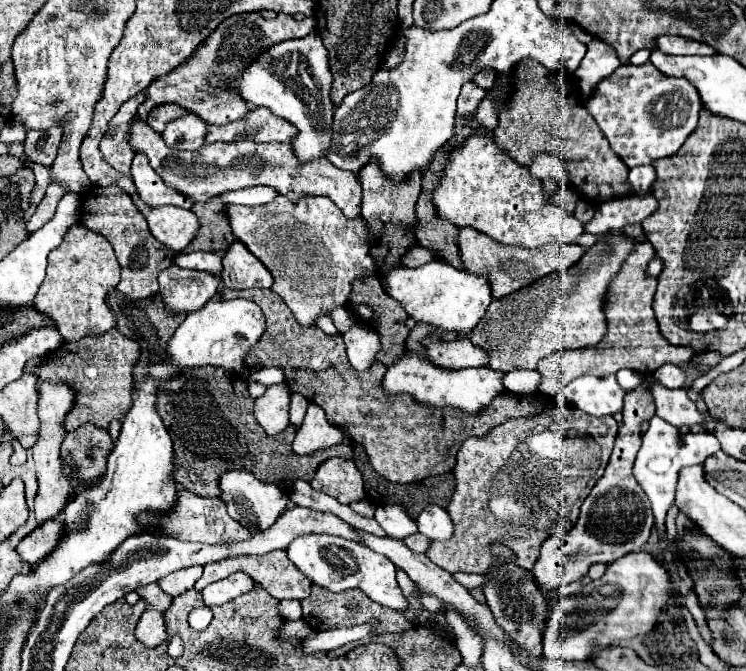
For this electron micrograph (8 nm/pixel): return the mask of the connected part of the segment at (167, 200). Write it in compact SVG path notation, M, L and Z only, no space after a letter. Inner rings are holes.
M142 152L134 156L130 174L134 178L134 184L136 184L138 192L140 192L140 198L148 206L172 204L172 206L180 206L180 208L186 208L186 210L192 208L194 200L190 202L190 198L184 198L184 194L180 194L174 188L166 186L162 182L162 178L152 170L152 166L148 164L148 158Z

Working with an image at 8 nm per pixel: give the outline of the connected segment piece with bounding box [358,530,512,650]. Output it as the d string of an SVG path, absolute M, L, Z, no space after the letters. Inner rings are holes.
M358 530L358 534L362 534L364 544L366 544L370 550L374 550L374 552L386 556L396 568L404 570L404 572L410 576L410 580L412 580L420 590L426 590L426 592L434 594L436 598L444 598L444 602L452 602L452 606L454 606L456 610L460 610L462 614L470 614L470 618L474 618L474 620L482 626L482 630L494 630L494 634L498 634L498 638L502 638L502 640L506 642L506 646L512 650L508 638L506 638L506 636L502 634L502 630L494 624L494 616L492 616L490 608L488 608L486 604L476 602L476 600L470 596L470 592L468 592L462 584L458 584L458 582L454 580L454 576L452 576L450 572L444 572L440 566L436 566L434 562L430 562L424 554L414 554L412 550L408 550L406 546L402 546L400 540L394 540L394 538L374 538L374 536L370 536L370 534L366 534L366 532L360 532L360 530Z

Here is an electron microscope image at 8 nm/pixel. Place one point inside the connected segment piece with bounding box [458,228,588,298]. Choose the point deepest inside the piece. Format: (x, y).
(509, 268)

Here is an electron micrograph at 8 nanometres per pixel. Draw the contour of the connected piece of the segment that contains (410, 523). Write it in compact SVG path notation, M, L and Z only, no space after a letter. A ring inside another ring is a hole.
M402 504L380 506L376 510L376 520L394 538L404 538L404 536L414 534L418 530L416 522L406 514L406 510L402 508Z

